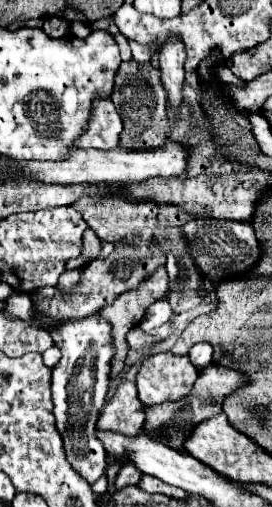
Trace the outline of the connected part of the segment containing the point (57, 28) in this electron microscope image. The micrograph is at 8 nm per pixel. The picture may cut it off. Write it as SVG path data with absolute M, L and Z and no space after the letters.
M51 17L43 23L43 31L51 37L51 39L61 39L61 37L67 37L69 35L69 21L67 19L57 19L57 17Z

